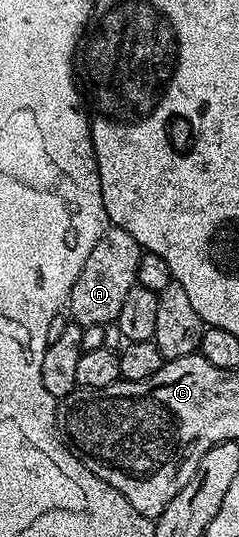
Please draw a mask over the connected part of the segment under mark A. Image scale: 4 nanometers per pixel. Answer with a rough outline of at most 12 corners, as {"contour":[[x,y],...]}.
{"contour":[[109,226],[68,296],[71,323],[116,321],[140,244]]}

